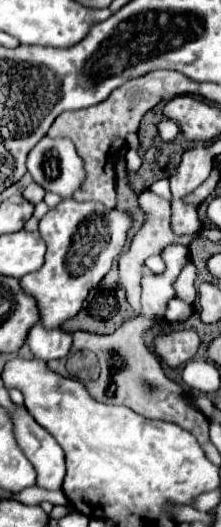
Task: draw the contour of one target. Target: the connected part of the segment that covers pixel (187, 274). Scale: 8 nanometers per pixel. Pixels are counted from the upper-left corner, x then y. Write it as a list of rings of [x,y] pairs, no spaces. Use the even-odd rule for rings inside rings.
[[[190,260],[177,278],[177,297],[190,305],[196,300],[197,295],[194,278],[196,278],[196,270],[193,262]]]

